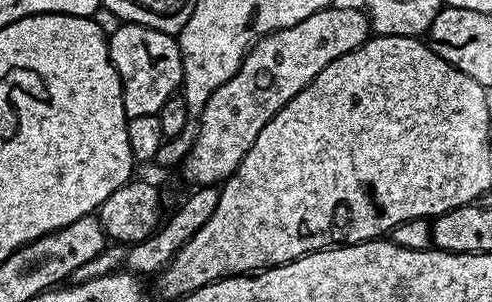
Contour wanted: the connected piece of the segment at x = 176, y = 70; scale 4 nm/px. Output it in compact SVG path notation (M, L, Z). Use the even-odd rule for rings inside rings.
M123 22L107 40L107 51L121 80L123 107L128 118L158 114L159 109L183 85L183 61L176 35L141 24Z

